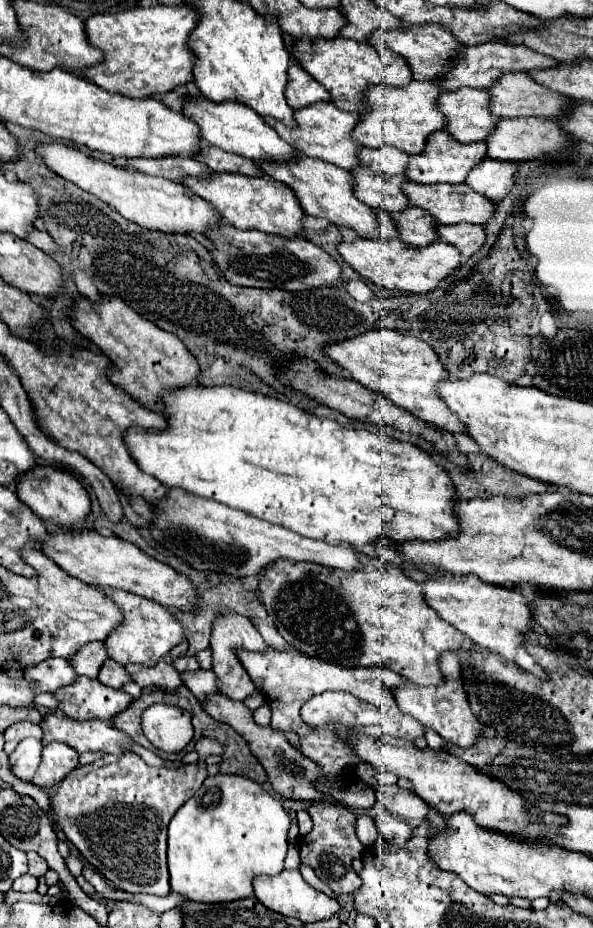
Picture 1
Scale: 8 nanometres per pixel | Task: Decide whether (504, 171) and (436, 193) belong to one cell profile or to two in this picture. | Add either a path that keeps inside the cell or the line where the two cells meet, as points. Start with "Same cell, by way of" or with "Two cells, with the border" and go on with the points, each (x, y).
Two cells, with the border (465, 183), (474, 192), (483, 194), (488, 200), (495, 203)

